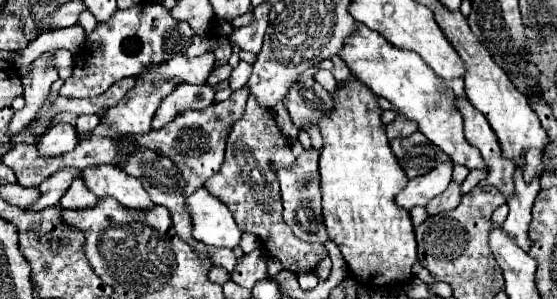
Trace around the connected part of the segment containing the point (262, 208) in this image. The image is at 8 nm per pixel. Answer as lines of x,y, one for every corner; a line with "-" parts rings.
248,98
244,116
232,124
226,144
226,160
222,168
206,182
206,188
230,208
238,228
258,236
270,256
278,258
286,270
294,274
308,274
314,272
314,268
328,256
328,250
324,244
300,240
282,220
282,200
276,170
290,166
294,160
296,158
290,150
290,144
278,130
272,112
260,110
256,100

